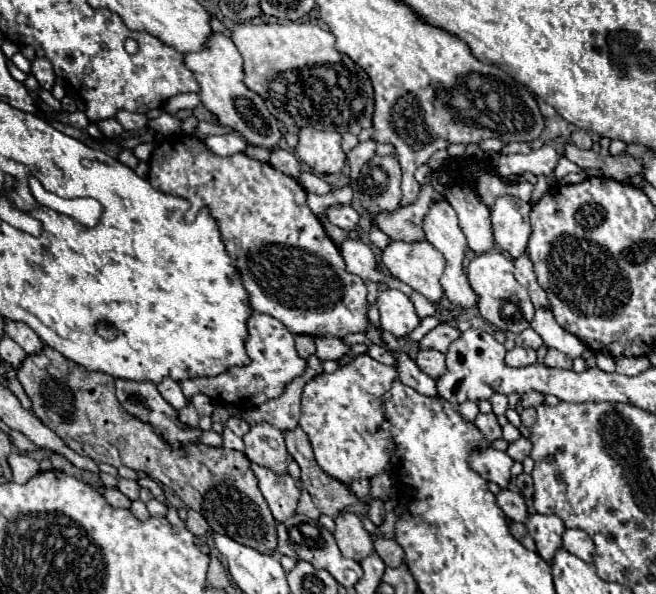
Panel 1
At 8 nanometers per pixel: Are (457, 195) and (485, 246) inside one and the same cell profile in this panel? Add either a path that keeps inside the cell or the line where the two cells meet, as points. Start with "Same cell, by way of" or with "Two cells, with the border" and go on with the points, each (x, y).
Same cell, by way of (481, 242)

